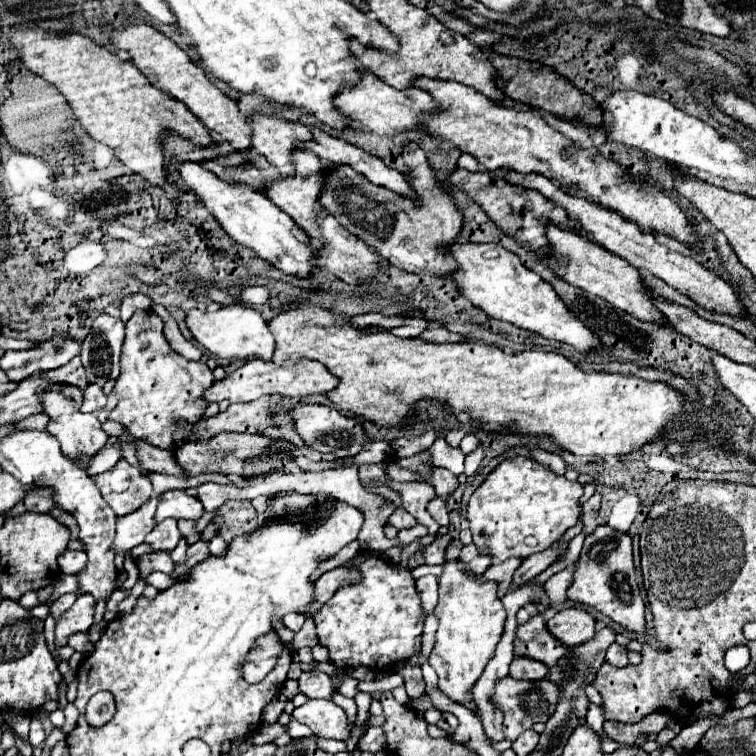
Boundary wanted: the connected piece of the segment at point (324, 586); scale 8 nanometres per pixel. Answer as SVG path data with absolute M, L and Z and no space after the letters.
M338 566L338 568L326 572L314 586L314 602L324 604L326 600L330 600L334 596L334 592L340 588L340 584L354 582L354 580L358 580L358 572L354 568Z

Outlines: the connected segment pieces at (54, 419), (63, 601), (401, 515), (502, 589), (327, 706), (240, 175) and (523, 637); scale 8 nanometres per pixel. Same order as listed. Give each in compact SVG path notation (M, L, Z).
M60 384L50 386L46 392L42 392L42 404L44 404L44 412L50 416L46 430L58 438L58 442L62 444L62 454L72 460L80 460L84 466L90 466L92 458L106 444L108 434L102 430L96 414L80 412L82 390L74 386L60 386Z
M64 594L64 596L60 596L52 606L49 606L50 612L52 612L52 616L58 620L72 604L74 604L74 600L76 600L76 596L78 594Z
M396 508L394 514L388 518L388 524L402 530L402 528L412 528L416 524L416 520L408 512L402 512L402 508Z
M510 558L510 560L506 560L506 562L494 564L494 566L490 566L490 568L480 576L480 582L494 580L494 582L498 584L498 598L502 598L502 596L510 590L510 586L512 586L512 576L514 576L514 572L518 570L520 562L522 562L522 560Z
M308 700L304 706L294 708L292 718L306 724L320 738L330 740L350 738L346 712L330 700Z
M256 156L254 162L250 162L246 166L238 166L238 168L224 168L220 164L220 160L222 158L208 160L208 162L202 162L202 166L206 170L218 174L224 182L228 182L230 178L234 178L236 182L240 182L244 186L256 188L258 192L266 192L266 188L280 178L280 172L272 164L268 164L262 156Z
M540 614L518 626L514 640L514 656L528 656L546 666L554 666L564 656L564 652L568 652L568 648L562 646L544 626L546 624Z

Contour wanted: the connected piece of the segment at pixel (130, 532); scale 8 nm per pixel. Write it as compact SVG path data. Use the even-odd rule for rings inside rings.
M150 498L138 512L132 512L130 516L118 518L116 522L116 536L112 550L126 554L134 546L142 544L146 534L154 528L154 508L156 508L156 498Z

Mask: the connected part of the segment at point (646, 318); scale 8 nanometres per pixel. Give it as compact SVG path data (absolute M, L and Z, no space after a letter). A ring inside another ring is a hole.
M554 224L546 226L546 236L550 238L550 258L548 258L548 266L562 276L568 284L578 286L594 296L604 298L606 302L614 304L616 308L628 312L630 316L642 320L642 322L654 322L654 324L662 324L668 326L664 314L654 306L654 296L650 286L644 284L640 270L626 264L626 260L610 254L608 250L604 250L602 246L598 246L596 242L588 240L582 234L570 232L570 230L562 230Z

